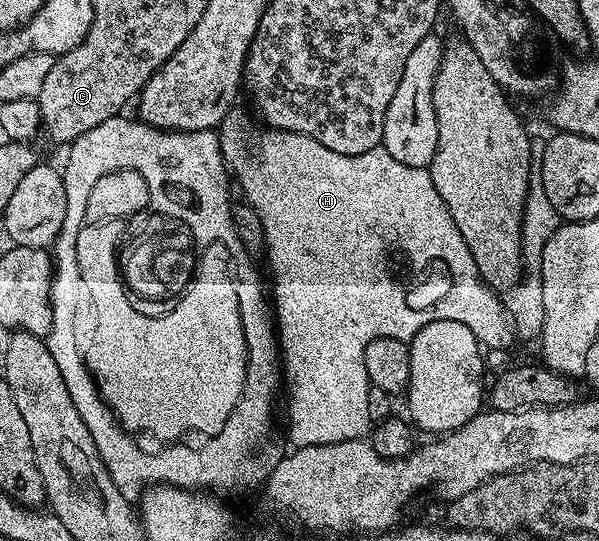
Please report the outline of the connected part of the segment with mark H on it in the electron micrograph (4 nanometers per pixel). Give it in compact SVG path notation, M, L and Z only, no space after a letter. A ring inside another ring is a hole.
M238 108L230 110L228 116L224 116L222 125L217 127L216 133L229 173L236 179L240 189L246 193L246 200L252 204L252 208L256 208L264 228L266 237L264 254L265 257L270 257L270 268L274 272L272 306L276 311L276 334L280 358L284 363L284 386L290 389L290 438L294 441L295 447L340 444L344 440L365 439L371 433L372 419L368 412L368 392L372 385L372 376L366 367L366 349L374 338L409 340L416 336L416 332L420 332L420 328L424 328L424 324L432 324L432 320L456 320L460 324L468 324L468 328L472 328L472 332L486 350L510 350L513 347L513 342L516 342L514 321L506 311L506 303L483 282L478 274L476 260L472 260L472 252L468 252L468 244L464 244L464 236L460 236L460 228L456 228L452 212L448 212L444 200L440 200L440 192L436 192L436 184L432 184L432 176L427 167L412 168L408 164L402 164L400 160L396 160L396 156L381 148L359 154L332 152L332 148L324 148L324 144L308 136L293 134L287 130L271 129L266 132L270 134L253 136L240 110ZM434 262L443 262L446 265L450 287L447 288L443 298L438 298L427 306L413 306L410 298L418 294L418 278L432 273Z

